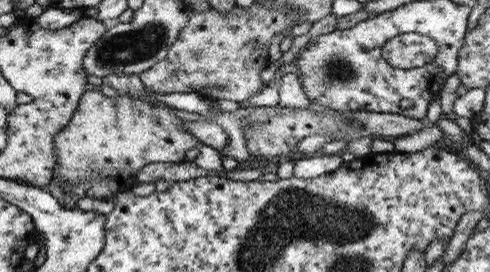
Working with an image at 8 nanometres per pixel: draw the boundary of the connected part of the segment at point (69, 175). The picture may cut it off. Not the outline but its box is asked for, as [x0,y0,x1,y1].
[51,90,200,199]

